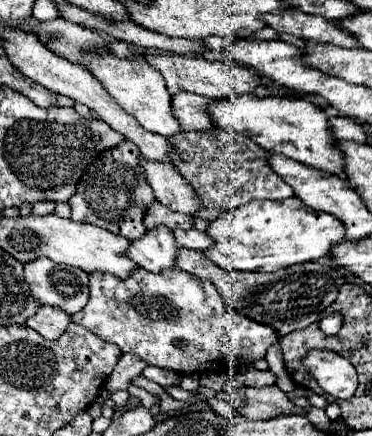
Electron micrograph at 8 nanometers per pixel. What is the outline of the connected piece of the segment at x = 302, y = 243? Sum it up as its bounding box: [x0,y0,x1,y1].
[204,198,346,272]

